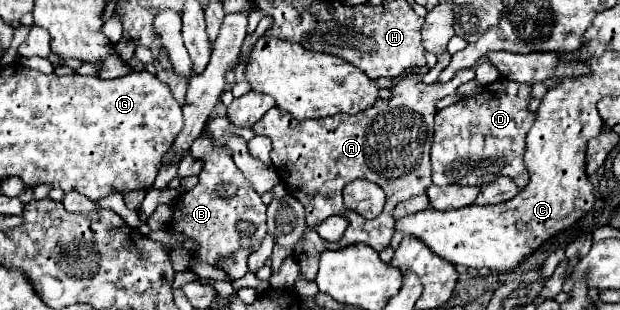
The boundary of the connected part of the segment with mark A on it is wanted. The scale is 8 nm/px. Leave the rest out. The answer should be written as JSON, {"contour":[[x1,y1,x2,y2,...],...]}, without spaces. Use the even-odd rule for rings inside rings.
{"contour":[[473,69,459,71,449,83,429,83,427,85,427,83,419,83,419,81,405,77,393,87,393,97,389,101,379,99,371,109,367,109,359,115,353,115,353,117,349,117,345,113,337,113,337,115,325,117,325,119,303,119,303,121,299,121,293,115,289,115,287,111,273,107,269,113,263,115,263,119,259,119,253,125,253,131,257,135,267,135,273,141,271,153,273,153,273,163,281,175,281,181,287,183,289,195,299,199,305,207,307,229,305,229,303,237,299,239,299,243,295,245,295,251,293,251,293,259,297,261,305,279,315,279,317,267,319,267,319,255,325,249,343,249,343,247,353,245,353,243,367,243,375,251,383,251,385,247,389,247,391,237,395,233,395,219,393,219,395,205,399,205,401,201,405,201,413,195,423,195,427,191,427,187,431,185,429,151,431,151,431,139,433,139,433,117,437,113,435,103,439,99,443,99,445,95,455,93,461,83,467,83,471,79,473,79],[355,179,373,181,387,193,387,205,377,219,365,219,359,213,345,209,343,187],[331,215,341,215,349,221,343,237,337,243,321,239,319,233,313,229]]}

